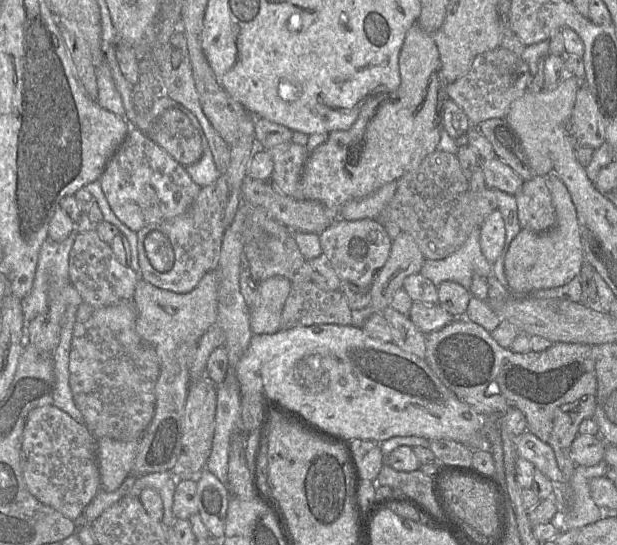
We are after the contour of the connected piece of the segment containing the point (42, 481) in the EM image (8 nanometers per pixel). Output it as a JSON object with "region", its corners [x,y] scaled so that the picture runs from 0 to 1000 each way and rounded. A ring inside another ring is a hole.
{"region":[[[76,743],[52,752],[34,817],[36,864],[47,901],[105,949],[126,954],[164,895],[157,817],[159,806],[144,785],[99,750]]]}

